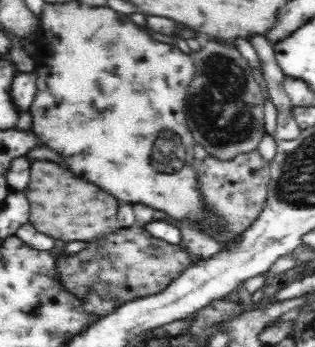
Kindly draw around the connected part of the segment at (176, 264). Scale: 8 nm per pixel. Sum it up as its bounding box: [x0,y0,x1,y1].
[57,226,192,310]

